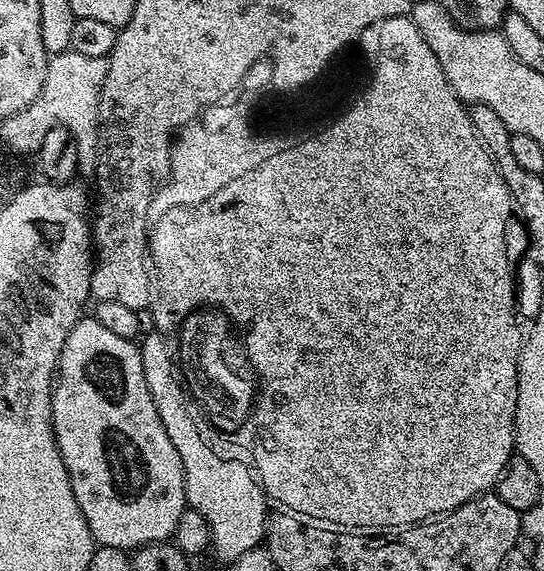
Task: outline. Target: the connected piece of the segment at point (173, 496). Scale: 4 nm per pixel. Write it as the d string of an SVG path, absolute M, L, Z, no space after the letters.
M81 317L75 324L75 328L71 328L63 344L61 358L57 361L51 412L53 413L53 432L59 452L63 456L67 476L71 480L71 492L75 492L75 500L79 500L79 508L87 520L87 528L91 532L94 543L97 546L110 546L132 552L152 542L170 541L179 524L179 516L183 516L183 512L187 509L183 460L179 460L179 452L175 452L175 444L171 444L171 436L167 436L167 428L163 428L163 420L159 420L155 400L151 400L151 392L147 388L147 376L143 376L143 360L138 343L132 338L115 336L107 328L103 328L103 324L99 324L97 318Z

